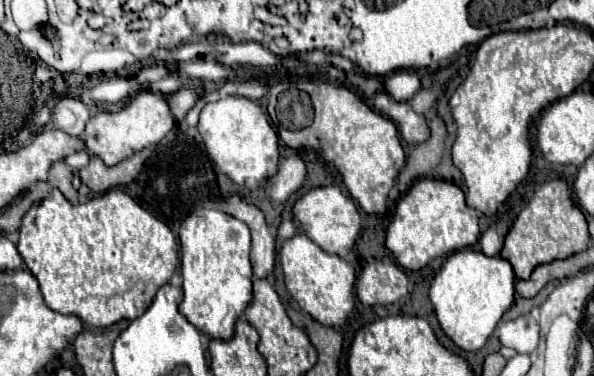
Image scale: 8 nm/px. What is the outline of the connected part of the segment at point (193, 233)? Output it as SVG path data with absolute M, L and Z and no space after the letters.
M200 208L192 212L180 226L180 246L182 246L182 290L184 300L180 312L200 330L212 338L230 338L234 334L234 322L238 314L252 300L252 266L250 266L250 230L242 220L236 220L220 210Z

